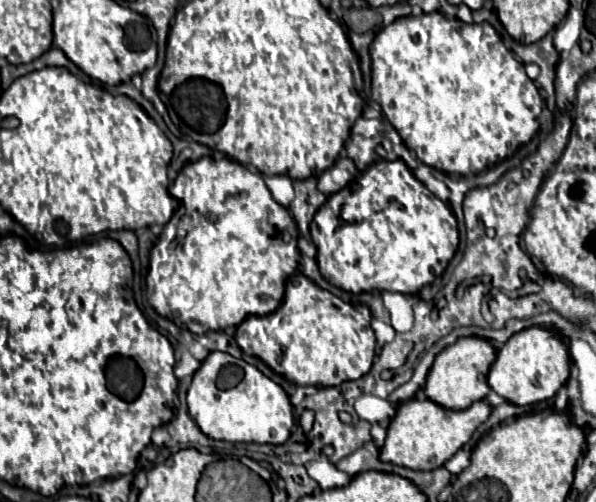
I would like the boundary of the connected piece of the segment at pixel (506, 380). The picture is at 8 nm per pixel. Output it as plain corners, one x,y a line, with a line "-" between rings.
530,327
512,335
504,347
496,353
496,361
490,367
490,389
504,397
508,403
524,407
540,401
548,401
566,383
570,375
570,353
566,341
550,329

